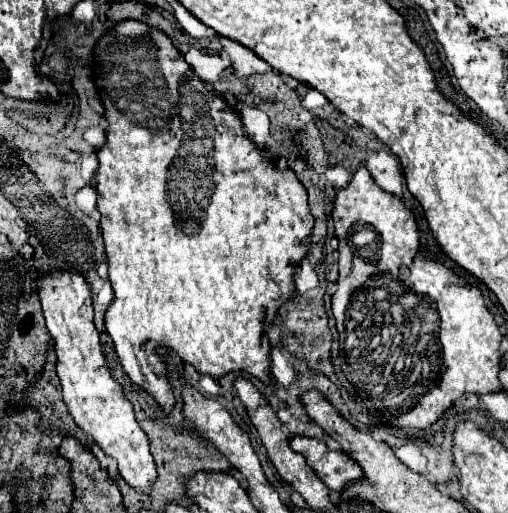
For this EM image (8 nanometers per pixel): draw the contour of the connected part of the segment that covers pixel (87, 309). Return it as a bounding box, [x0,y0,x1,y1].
[38,273,156,495]

